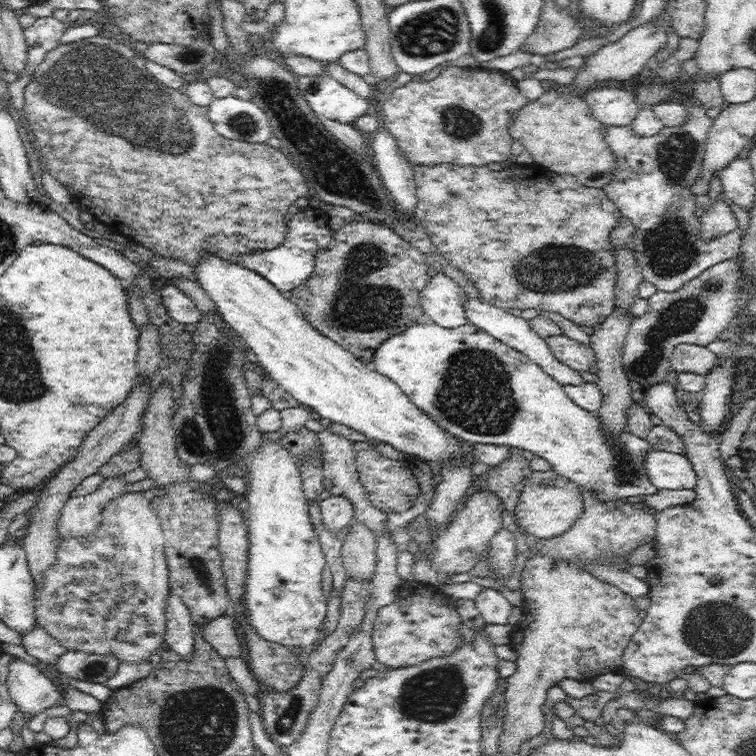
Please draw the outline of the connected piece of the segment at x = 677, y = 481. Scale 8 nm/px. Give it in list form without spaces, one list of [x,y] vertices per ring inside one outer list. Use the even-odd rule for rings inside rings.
[[[650,448],[644,468],[647,468],[650,483],[658,490],[694,489],[697,485],[694,466],[682,454]]]

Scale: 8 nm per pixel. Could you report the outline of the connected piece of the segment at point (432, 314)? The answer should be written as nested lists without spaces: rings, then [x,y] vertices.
[[[442,271],[431,273],[428,284],[421,291],[421,307],[425,318],[442,328],[458,328],[467,323],[464,301],[464,290]]]

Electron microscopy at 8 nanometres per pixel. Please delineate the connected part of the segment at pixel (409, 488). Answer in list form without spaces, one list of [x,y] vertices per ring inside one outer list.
[[[366,442],[354,443],[355,466],[366,497],[378,510],[390,514],[401,513],[410,509],[420,495],[420,488],[409,461],[390,460],[381,456],[374,445]]]

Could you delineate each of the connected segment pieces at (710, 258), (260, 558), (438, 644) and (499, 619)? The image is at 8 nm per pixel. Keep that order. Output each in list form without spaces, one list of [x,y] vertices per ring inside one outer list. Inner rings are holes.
[[[694,100],[686,102],[688,108],[688,120],[684,124],[664,127],[654,136],[638,135],[632,125],[606,126],[604,137],[610,145],[612,154],[616,155],[616,174],[612,182],[603,189],[608,198],[614,202],[621,212],[621,216],[627,218],[635,226],[635,236],[631,243],[641,277],[644,281],[653,284],[657,290],[674,292],[683,284],[691,281],[704,272],[707,268],[725,260],[735,259],[740,255],[740,244],[746,230],[736,228],[733,232],[714,238],[707,242],[700,233],[700,218],[697,219],[696,195],[692,192],[692,186],[698,177],[701,177],[702,164],[706,138],[713,120],[706,115],[706,109]]]
[[[264,440],[261,442],[261,446],[254,454],[254,458],[250,461],[250,468],[248,472],[248,490],[243,496],[246,501],[248,501],[248,526],[249,531],[249,552],[248,552],[248,579],[246,582],[246,588],[244,588],[244,603],[246,603],[246,613],[248,613],[248,621],[252,625],[252,631],[256,631],[258,636],[263,639],[268,640],[272,643],[280,643],[284,646],[300,649],[306,648],[306,646],[314,646],[318,644],[328,635],[326,634],[324,628],[324,622],[326,622],[327,614],[327,599],[322,590],[322,571],[326,568],[325,556],[321,549],[321,544],[318,536],[314,533],[312,529],[312,524],[310,523],[309,514],[309,504],[305,498],[303,492],[303,481],[301,478],[301,473],[299,470],[299,462],[297,458],[294,457],[290,451],[284,449],[280,441],[275,442],[275,440]]]
[[[404,581],[398,589],[396,598],[390,604],[380,607],[374,619],[371,637],[376,660],[385,667],[402,668],[420,664],[431,658],[450,656],[462,644],[460,624],[463,622],[453,599],[439,587],[418,581]]]
[[[483,588],[473,601],[486,624],[506,624],[508,622],[513,605],[500,591]]]

